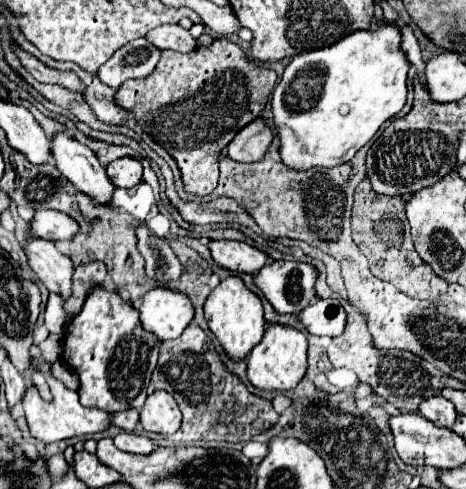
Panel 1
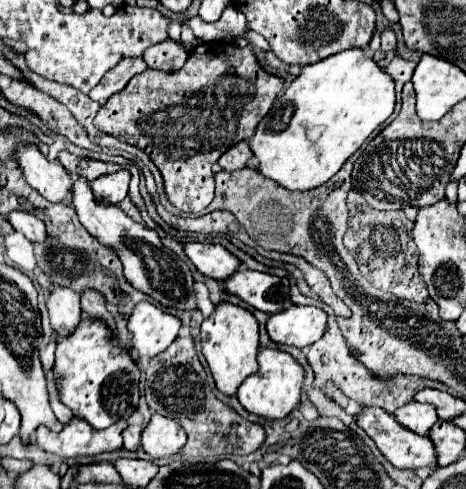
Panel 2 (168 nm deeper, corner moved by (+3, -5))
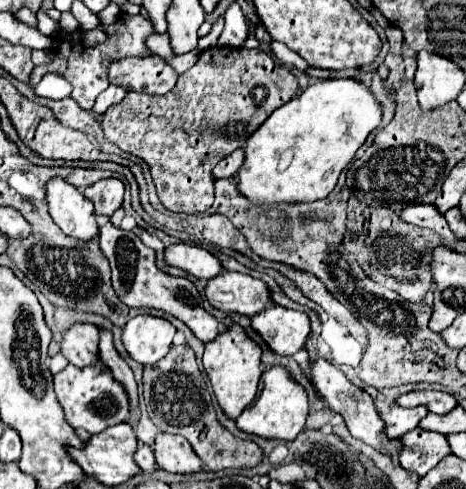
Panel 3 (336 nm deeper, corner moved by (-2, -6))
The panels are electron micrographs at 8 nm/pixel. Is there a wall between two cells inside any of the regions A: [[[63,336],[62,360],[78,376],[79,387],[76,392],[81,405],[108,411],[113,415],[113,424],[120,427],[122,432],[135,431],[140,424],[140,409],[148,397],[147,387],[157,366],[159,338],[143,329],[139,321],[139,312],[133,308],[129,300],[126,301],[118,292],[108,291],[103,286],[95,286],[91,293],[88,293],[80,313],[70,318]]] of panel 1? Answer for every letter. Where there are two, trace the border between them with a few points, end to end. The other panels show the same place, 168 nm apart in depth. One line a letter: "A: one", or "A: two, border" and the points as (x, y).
A: two, border (139, 410), (136, 408), (126, 408), (112, 414)

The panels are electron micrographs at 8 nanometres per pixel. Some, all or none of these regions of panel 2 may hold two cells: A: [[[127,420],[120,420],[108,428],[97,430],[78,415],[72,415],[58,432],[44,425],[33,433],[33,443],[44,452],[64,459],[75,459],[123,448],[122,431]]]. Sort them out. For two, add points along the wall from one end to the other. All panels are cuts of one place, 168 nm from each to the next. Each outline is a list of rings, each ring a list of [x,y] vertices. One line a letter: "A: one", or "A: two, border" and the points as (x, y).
A: one

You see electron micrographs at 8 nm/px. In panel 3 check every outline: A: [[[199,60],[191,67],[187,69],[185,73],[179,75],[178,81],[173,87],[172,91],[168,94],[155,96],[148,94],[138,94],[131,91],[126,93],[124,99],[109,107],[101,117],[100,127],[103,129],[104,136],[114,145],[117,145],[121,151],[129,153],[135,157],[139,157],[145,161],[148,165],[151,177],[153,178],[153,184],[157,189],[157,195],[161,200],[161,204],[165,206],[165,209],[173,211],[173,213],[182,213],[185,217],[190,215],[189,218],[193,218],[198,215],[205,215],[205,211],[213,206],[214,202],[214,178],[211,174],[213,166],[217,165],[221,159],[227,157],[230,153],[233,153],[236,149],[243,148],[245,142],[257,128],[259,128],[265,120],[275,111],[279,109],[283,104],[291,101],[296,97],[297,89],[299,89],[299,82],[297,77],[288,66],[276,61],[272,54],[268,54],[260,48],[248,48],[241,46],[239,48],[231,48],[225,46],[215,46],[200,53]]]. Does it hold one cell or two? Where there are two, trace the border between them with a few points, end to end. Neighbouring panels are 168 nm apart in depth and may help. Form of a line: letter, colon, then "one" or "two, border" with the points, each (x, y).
A: one

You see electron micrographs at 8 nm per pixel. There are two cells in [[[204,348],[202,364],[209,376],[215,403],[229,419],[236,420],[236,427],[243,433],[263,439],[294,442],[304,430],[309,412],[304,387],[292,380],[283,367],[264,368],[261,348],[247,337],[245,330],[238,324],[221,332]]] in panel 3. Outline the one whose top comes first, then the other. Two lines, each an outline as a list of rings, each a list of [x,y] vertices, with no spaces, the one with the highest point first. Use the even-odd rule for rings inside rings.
[[[233,324],[221,332],[214,341],[206,343],[204,348],[202,364],[209,376],[215,403],[218,403],[221,411],[229,419],[237,420],[258,393],[259,380],[264,370],[261,348],[258,343],[247,337],[245,330],[238,324]]]
[[[280,366],[264,368],[258,384],[255,400],[237,417],[236,427],[243,433],[294,442],[304,430],[309,412],[308,396],[304,387],[290,378],[287,370]]]

